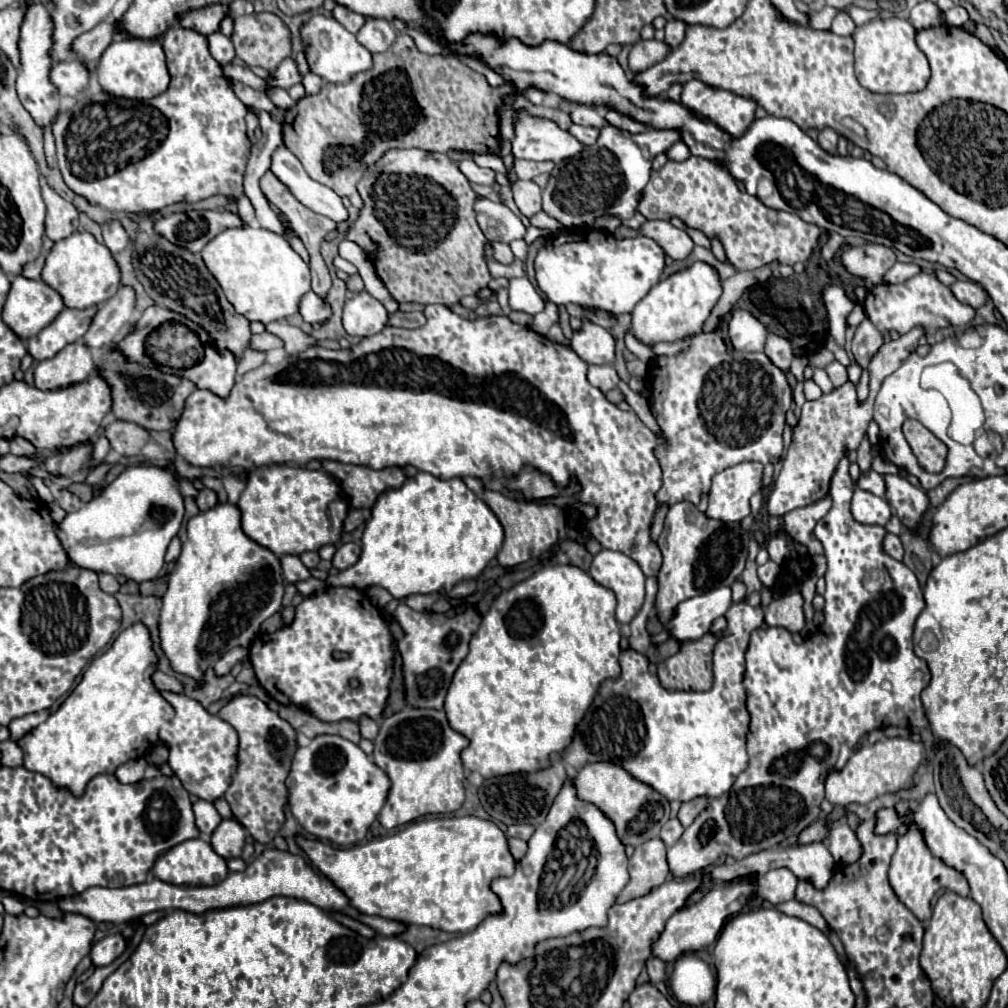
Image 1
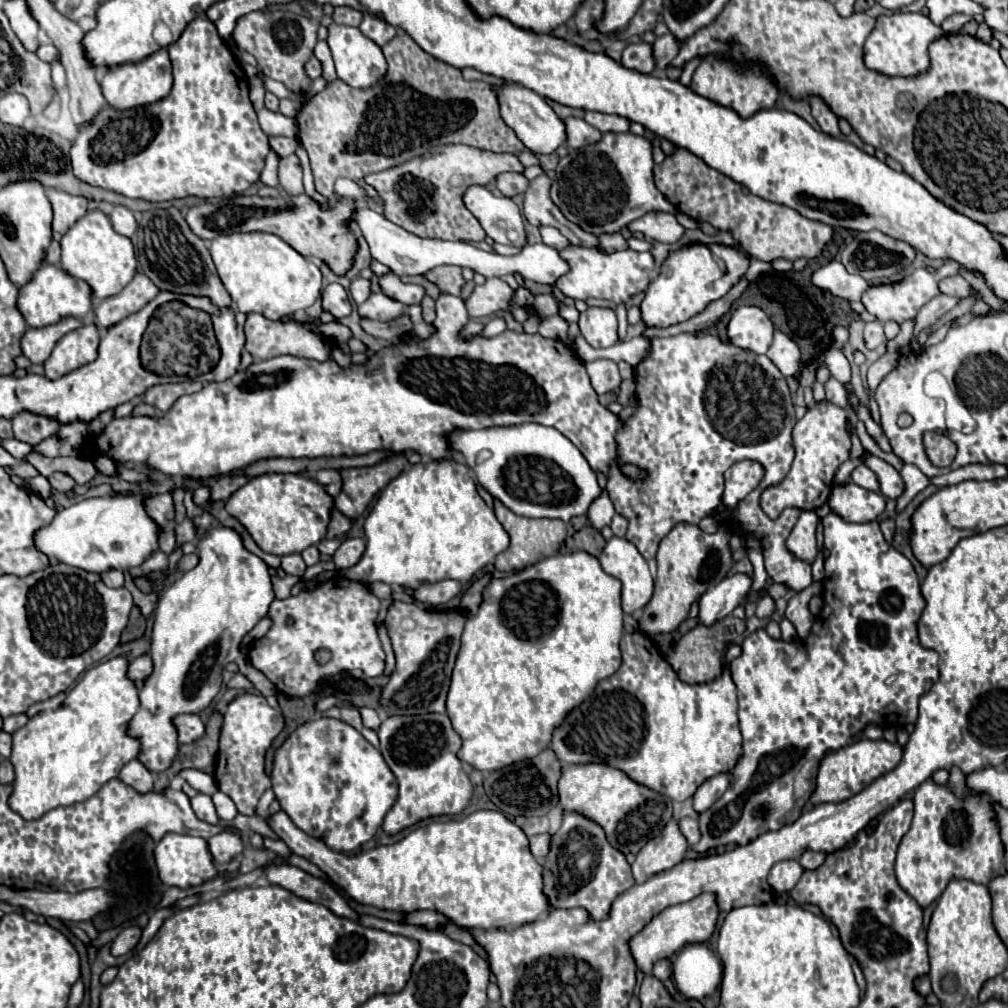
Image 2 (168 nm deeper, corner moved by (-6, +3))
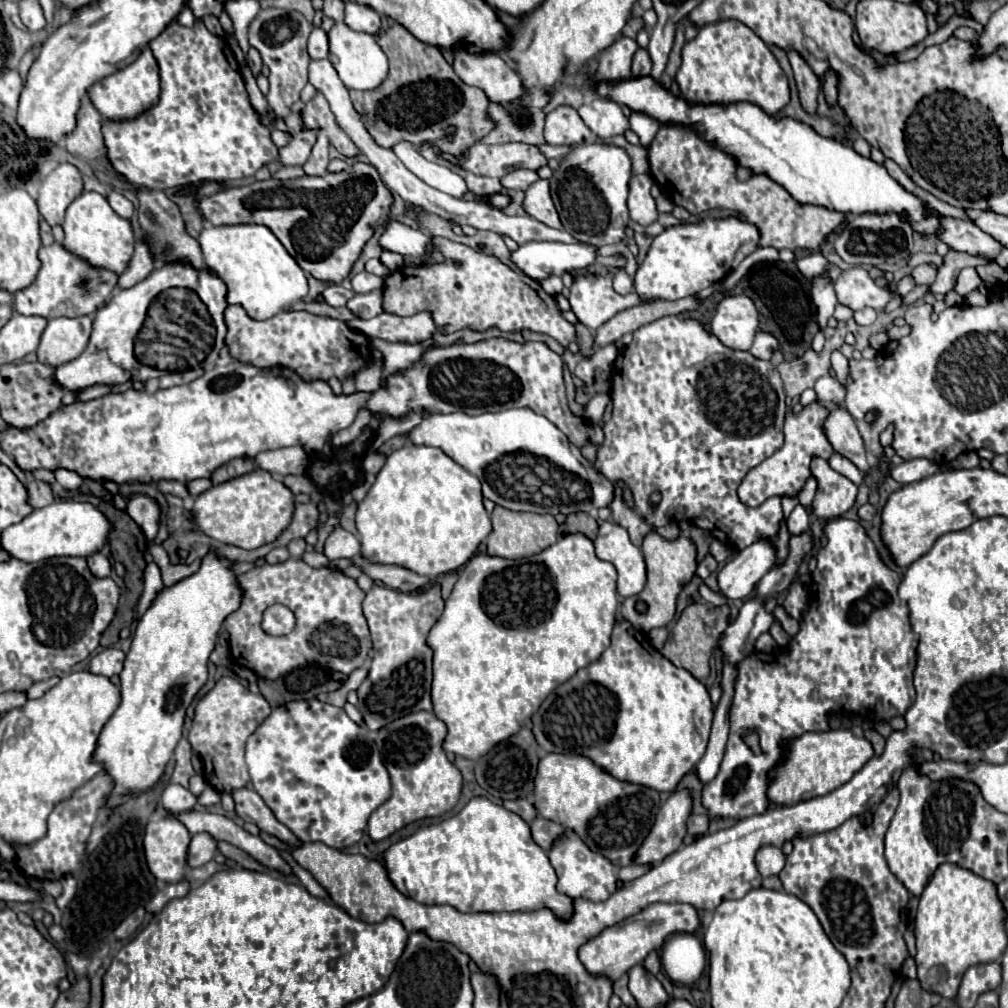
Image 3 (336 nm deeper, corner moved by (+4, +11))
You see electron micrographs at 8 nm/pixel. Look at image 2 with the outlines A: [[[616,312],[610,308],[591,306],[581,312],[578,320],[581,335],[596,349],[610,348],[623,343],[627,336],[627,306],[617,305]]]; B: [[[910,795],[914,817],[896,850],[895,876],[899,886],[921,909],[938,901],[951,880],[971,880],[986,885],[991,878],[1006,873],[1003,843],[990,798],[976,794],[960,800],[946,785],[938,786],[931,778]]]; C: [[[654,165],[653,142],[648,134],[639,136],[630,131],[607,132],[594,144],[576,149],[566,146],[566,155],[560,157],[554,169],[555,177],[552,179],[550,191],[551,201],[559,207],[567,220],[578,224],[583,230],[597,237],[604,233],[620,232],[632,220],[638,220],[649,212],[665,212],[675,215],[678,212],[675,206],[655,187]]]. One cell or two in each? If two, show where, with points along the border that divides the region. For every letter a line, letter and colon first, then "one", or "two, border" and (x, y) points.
A: two, border (616, 312), (617, 327), (618, 342)
B: one
C: one

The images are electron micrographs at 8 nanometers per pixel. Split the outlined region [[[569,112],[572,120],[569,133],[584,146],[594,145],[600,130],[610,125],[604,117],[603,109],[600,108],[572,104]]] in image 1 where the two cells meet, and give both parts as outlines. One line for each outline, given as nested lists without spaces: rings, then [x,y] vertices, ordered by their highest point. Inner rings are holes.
[[[572,104],[569,112],[572,124],[596,127],[599,130],[610,125],[604,117],[603,109],[600,108]]]
[[[571,124],[569,127],[569,133],[573,135],[574,139],[577,139],[581,145],[591,146],[597,142],[597,138],[600,130],[596,127],[589,127],[584,125]]]

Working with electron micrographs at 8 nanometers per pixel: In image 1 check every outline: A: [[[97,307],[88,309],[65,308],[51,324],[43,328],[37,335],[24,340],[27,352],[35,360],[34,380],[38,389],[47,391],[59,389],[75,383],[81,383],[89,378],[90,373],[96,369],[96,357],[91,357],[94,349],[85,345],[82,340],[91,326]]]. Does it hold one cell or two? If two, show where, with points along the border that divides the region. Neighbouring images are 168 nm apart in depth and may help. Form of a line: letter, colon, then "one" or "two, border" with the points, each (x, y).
A: two, border (82, 340), (69, 342), (53, 356), (38, 360), (35, 363)

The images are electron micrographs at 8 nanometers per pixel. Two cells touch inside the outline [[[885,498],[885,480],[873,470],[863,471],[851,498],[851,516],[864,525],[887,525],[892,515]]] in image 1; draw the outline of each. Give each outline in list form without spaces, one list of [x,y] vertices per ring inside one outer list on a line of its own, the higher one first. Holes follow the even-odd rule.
[[[873,470],[860,473],[856,487],[860,487],[863,491],[869,491],[877,497],[885,498],[885,480],[883,480],[883,476]]]
[[[856,487],[851,498],[851,516],[864,525],[887,525],[892,515],[891,507],[884,497]]]

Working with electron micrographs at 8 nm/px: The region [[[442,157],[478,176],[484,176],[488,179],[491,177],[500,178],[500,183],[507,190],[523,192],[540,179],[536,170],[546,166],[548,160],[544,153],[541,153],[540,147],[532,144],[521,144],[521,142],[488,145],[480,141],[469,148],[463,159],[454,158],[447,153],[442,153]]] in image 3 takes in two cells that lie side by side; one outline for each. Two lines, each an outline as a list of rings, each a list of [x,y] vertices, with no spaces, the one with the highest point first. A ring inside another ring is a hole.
[[[481,141],[473,144],[463,159],[442,153],[452,164],[478,176],[503,178],[518,169],[539,170],[547,165],[547,158],[540,147],[521,142],[488,145]]]
[[[518,169],[509,172],[509,175],[500,178],[501,184],[504,188],[510,191],[523,191],[525,192],[533,183],[540,179],[537,171],[528,169]]]

